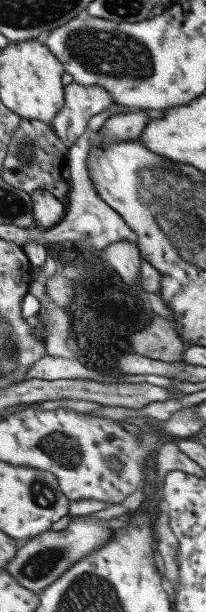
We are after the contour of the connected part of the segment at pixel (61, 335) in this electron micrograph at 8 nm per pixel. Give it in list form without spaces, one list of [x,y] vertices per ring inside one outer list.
[[[31,281],[29,292],[38,298],[41,307],[39,309],[39,320],[45,324],[47,338],[45,347],[48,355],[52,357],[64,357],[72,359],[72,351],[66,343],[67,338],[73,334],[71,327],[71,317],[69,312],[63,311],[50,298],[47,293],[44,281]]]

